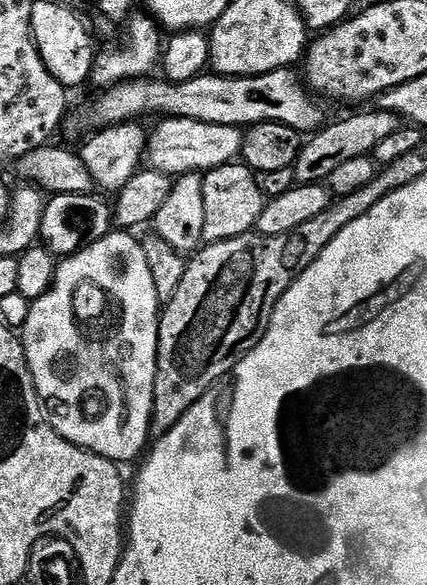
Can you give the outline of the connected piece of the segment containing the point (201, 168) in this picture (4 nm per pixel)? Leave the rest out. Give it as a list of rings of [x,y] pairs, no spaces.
[[[162,117],[161,122],[147,138],[145,158],[148,169],[158,170],[170,176],[201,174],[227,166],[241,158],[241,149],[246,140],[240,126],[227,124],[203,124],[203,120]]]

